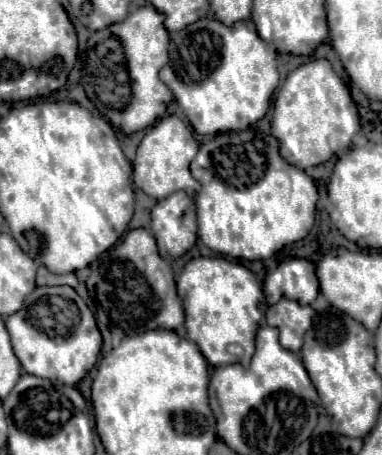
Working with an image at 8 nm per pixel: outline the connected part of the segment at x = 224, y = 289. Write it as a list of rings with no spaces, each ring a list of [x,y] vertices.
[[[197,257],[191,259],[179,279],[177,279],[177,293],[183,299],[185,305],[185,327],[187,327],[187,339],[191,339],[193,343],[197,343],[197,347],[201,349],[201,353],[205,355],[205,359],[213,365],[231,365],[231,363],[241,363],[247,365],[255,353],[255,333],[259,329],[259,321],[257,321],[257,313],[253,309],[259,309],[257,305],[265,299],[261,285],[257,281],[257,277],[241,263],[235,261],[227,261],[225,257]]]

